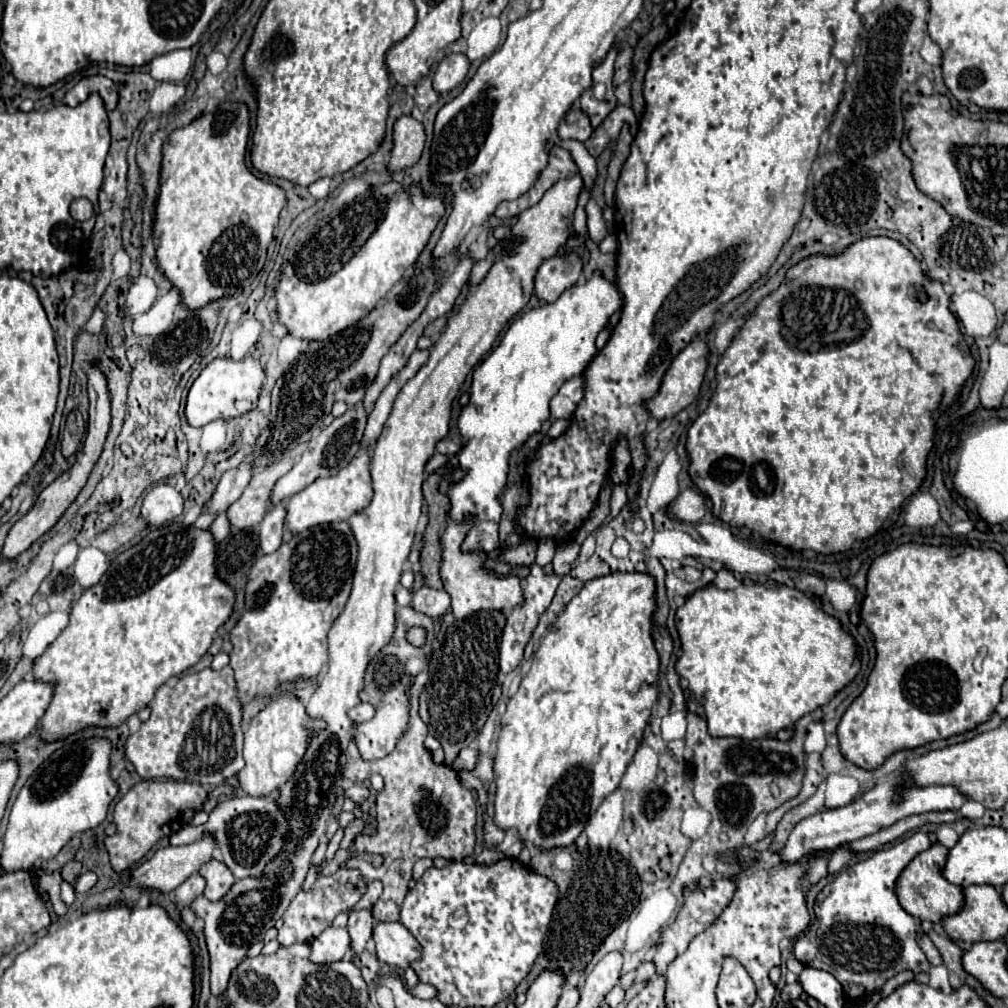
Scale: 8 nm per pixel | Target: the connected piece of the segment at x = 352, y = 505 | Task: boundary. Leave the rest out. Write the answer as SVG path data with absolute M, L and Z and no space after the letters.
M359 451L355 459L343 467L335 477L325 477L325 479L315 479L309 487L293 495L287 503L287 521L285 529L291 529L293 533L305 531L315 525L323 523L335 523L335 521L347 521L353 513L363 511L369 507L369 499L373 499L373 489L371 489L371 477L369 477L369 451Z

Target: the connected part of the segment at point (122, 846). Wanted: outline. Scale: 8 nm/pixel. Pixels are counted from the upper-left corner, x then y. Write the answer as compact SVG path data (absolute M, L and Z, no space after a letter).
M141 781L133 785L129 793L115 805L113 815L117 833L113 837L105 837L105 849L111 857L111 867L115 869L115 873L131 869L149 853L149 849L159 839L169 837L179 827L187 825L193 819L193 815L201 811L207 797L209 793L199 783L187 781Z

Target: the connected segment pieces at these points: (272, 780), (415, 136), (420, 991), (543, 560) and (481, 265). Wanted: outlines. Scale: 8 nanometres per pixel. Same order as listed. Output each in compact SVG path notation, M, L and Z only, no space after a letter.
M275 697L251 719L245 731L245 767L239 771L239 787L253 797L279 789L279 785L293 777L297 763L301 763L305 755L305 747L309 747L309 739L313 739L317 731L325 731L325 721L309 719L305 705L297 697Z
M403 115L395 121L395 147L391 151L389 169L399 171L413 167L425 147L425 129L423 123L417 121L413 115Z
M419 983L417 987L413 987L411 989L411 993L415 995L415 997L423 997L423 999L435 999L437 997L437 989L433 987L433 985L425 985L425 983Z
M541 541L541 545L537 547L535 563L537 563L539 567L545 567L545 565L549 565L549 563L551 563L553 555L555 555L555 545L553 545L553 543L549 543L549 541Z
M487 259L477 261L477 263L473 265L473 271L471 271L469 283L471 283L471 285L477 285L479 281L483 281L483 277L485 277L485 275L487 275L487 271L489 271L489 267L491 267L491 261L487 261Z

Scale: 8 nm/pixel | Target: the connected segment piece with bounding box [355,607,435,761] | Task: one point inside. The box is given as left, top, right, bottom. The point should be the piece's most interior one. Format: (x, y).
(390, 674)

